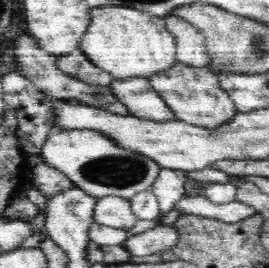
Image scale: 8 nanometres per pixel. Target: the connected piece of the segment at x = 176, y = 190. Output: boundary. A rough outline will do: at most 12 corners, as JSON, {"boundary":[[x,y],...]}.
{"boundary":[[161,168],[149,188],[161,215],[170,213],[185,196],[186,173]]}

